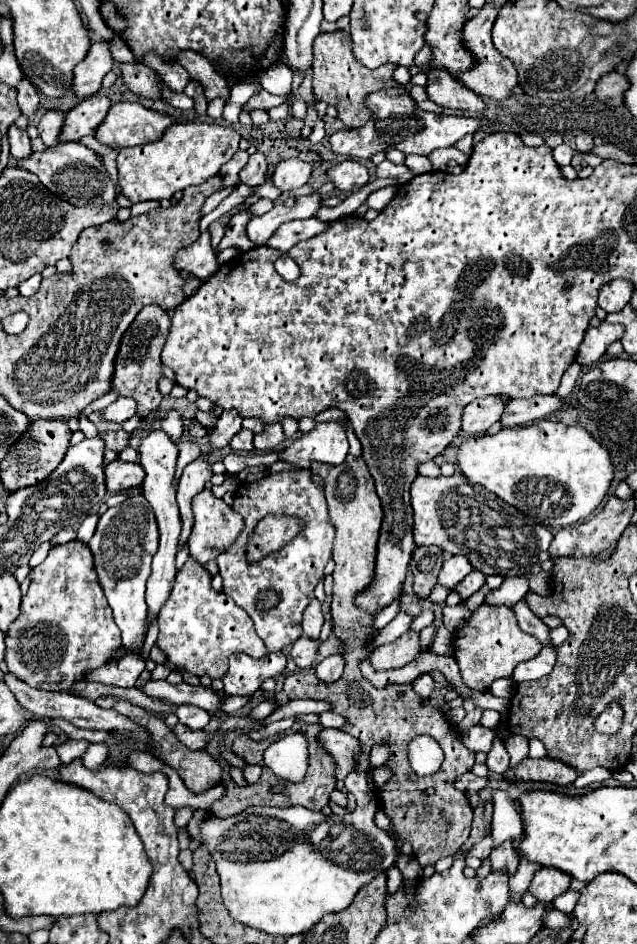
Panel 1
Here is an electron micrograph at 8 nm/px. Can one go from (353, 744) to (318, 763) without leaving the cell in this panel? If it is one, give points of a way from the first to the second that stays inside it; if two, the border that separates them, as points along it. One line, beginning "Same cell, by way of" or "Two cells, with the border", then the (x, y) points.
Two cells, with the border (322, 728), (318, 740), (325, 748), (325, 751), (328, 751), (329, 755), (333, 758), (336, 780)

